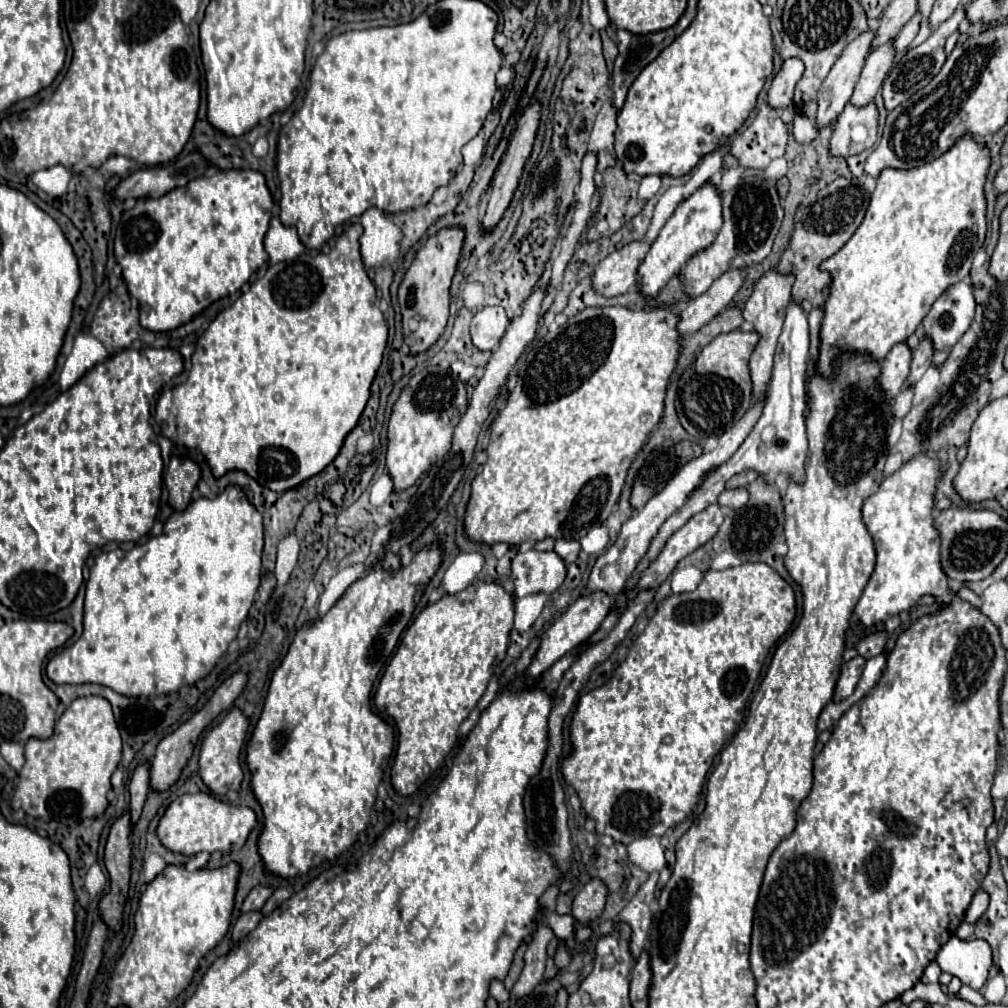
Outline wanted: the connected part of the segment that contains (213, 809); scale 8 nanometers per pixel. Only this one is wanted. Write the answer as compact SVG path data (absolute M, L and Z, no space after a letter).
M187 793L177 797L167 807L163 819L159 821L157 835L167 849L183 855L197 855L201 851L231 853L231 851L239 851L245 845L255 825L257 825L257 815L251 807L225 803L209 793L195 793L195 795Z

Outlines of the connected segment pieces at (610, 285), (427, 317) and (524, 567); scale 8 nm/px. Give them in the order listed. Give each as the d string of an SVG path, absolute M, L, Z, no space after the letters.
M633 241L605 257L593 273L593 289L605 297L627 293L637 285L639 265L643 263L651 243Z
M441 229L435 237L417 251L411 267L407 269L399 287L399 305L403 315L403 335L411 355L427 351L443 333L449 317L449 287L457 267L459 251L463 245L463 229Z
M519 551L511 565L517 597L531 593L551 593L559 589L565 575L565 563L555 551Z

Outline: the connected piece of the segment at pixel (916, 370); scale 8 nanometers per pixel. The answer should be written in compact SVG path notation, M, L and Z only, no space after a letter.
M923 335L919 339L919 345L913 353L913 361L911 361L911 375L907 379L907 383L917 383L921 379L921 375L927 371L927 367L931 367L933 363L933 355L935 355L935 347L929 335Z

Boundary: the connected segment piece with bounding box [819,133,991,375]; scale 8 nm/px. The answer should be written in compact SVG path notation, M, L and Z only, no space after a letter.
M967 133L941 157L921 167L881 171L863 223L835 255L821 263L821 269L829 271L833 277L819 335L819 371L823 375L831 375L833 359L843 349L865 351L873 355L873 359L883 359L895 343L901 343L915 333L935 299L949 285L959 283L969 275L973 257L983 245L987 231L985 181L989 165L991 155L987 145Z

